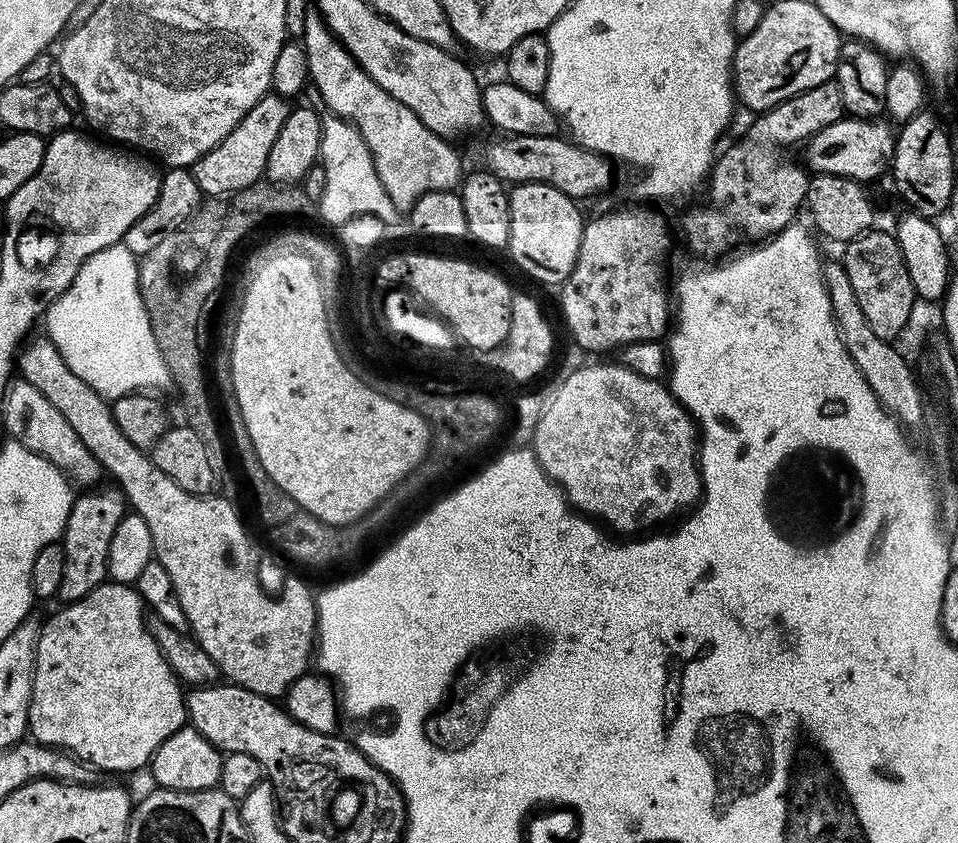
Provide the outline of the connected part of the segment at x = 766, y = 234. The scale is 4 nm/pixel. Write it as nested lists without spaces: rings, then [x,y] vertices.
[[[740,140],[732,144],[728,149],[717,155],[710,179],[707,181],[708,196],[714,203],[720,204],[717,208],[692,208],[684,216],[684,228],[692,239],[696,248],[708,248],[712,258],[716,258],[719,252],[724,252],[740,235],[745,232],[752,242],[760,242],[765,238],[771,238],[784,228],[793,227],[795,218],[805,207],[808,199],[809,173],[803,167],[791,164],[788,160],[780,160],[776,152],[771,152],[764,144],[756,140]]]

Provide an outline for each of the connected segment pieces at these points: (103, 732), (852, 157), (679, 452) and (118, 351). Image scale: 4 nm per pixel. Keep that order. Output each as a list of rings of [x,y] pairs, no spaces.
[[[105,582],[83,600],[73,600],[63,607],[48,621],[45,619],[40,629],[32,705],[28,711],[31,739],[37,744],[59,748],[83,763],[85,760],[108,772],[132,772],[143,764],[145,767],[162,742],[185,727],[188,705],[181,681],[148,631],[144,601],[135,587]]]
[[[841,118],[807,141],[807,167],[816,174],[834,174],[851,180],[869,182],[889,171],[896,145],[893,125],[884,118]]]
[[[621,362],[615,364],[588,364],[585,368],[576,368],[560,384],[560,389],[552,396],[552,401],[543,405],[543,412],[540,413],[540,420],[536,424],[536,429],[531,433],[531,451],[534,453],[536,461],[540,464],[540,469],[548,475],[548,479],[553,484],[559,486],[561,492],[568,497],[569,504],[577,512],[599,522],[601,525],[609,524],[616,532],[628,532],[624,534],[636,534],[639,528],[648,528],[651,524],[660,524],[663,520],[671,518],[675,512],[683,513],[684,507],[695,505],[702,496],[702,485],[700,483],[700,470],[698,467],[698,429],[675,396],[667,387],[664,388],[659,379],[643,377]]]
[[[123,242],[111,244],[86,261],[72,285],[46,309],[47,339],[62,354],[72,373],[82,378],[99,396],[119,398],[137,390],[152,390],[159,380],[169,379],[168,367],[158,350],[158,342],[152,329],[150,308],[144,305],[140,288],[142,289],[142,281],[138,258]]]

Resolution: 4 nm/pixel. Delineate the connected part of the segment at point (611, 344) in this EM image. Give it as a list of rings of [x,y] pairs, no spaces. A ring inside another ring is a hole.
[[[640,206],[608,212],[585,223],[574,270],[559,289],[560,310],[578,347],[588,352],[618,350],[632,343],[659,341],[669,331],[670,288],[664,285],[664,259],[671,244],[663,214]]]

